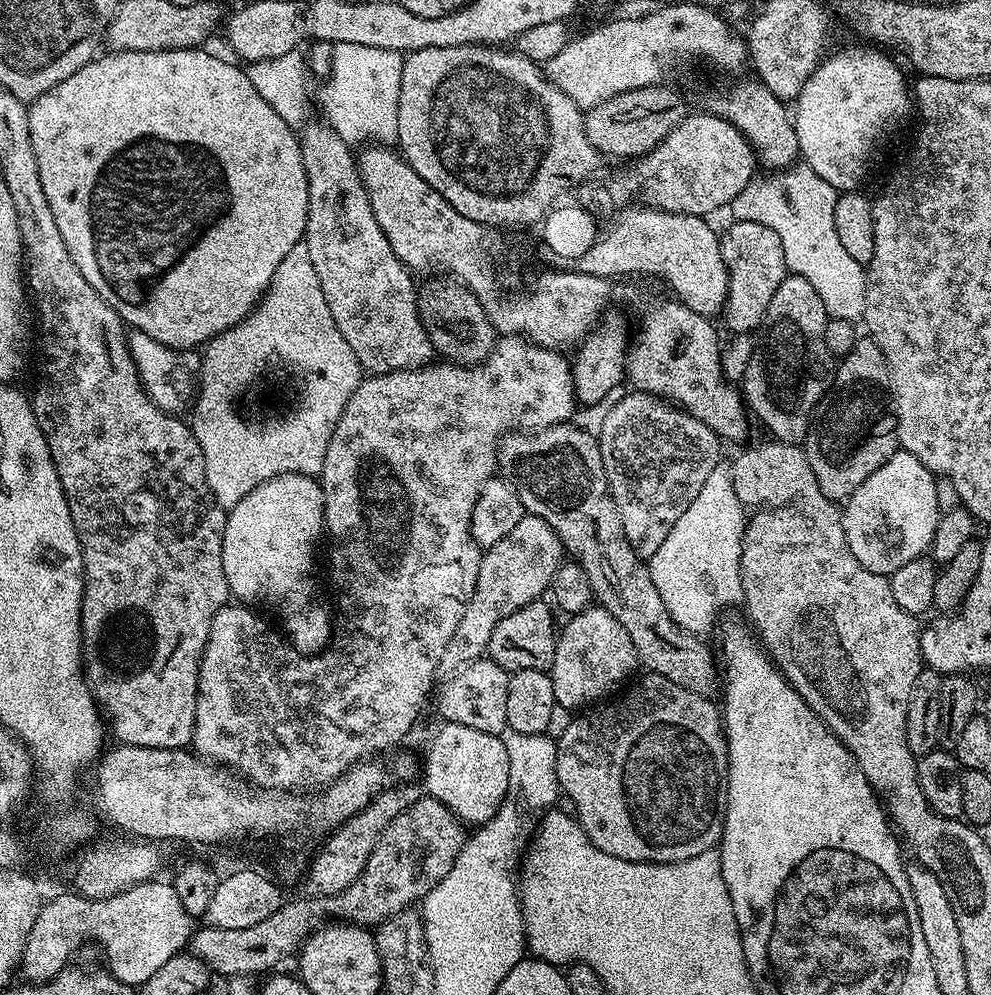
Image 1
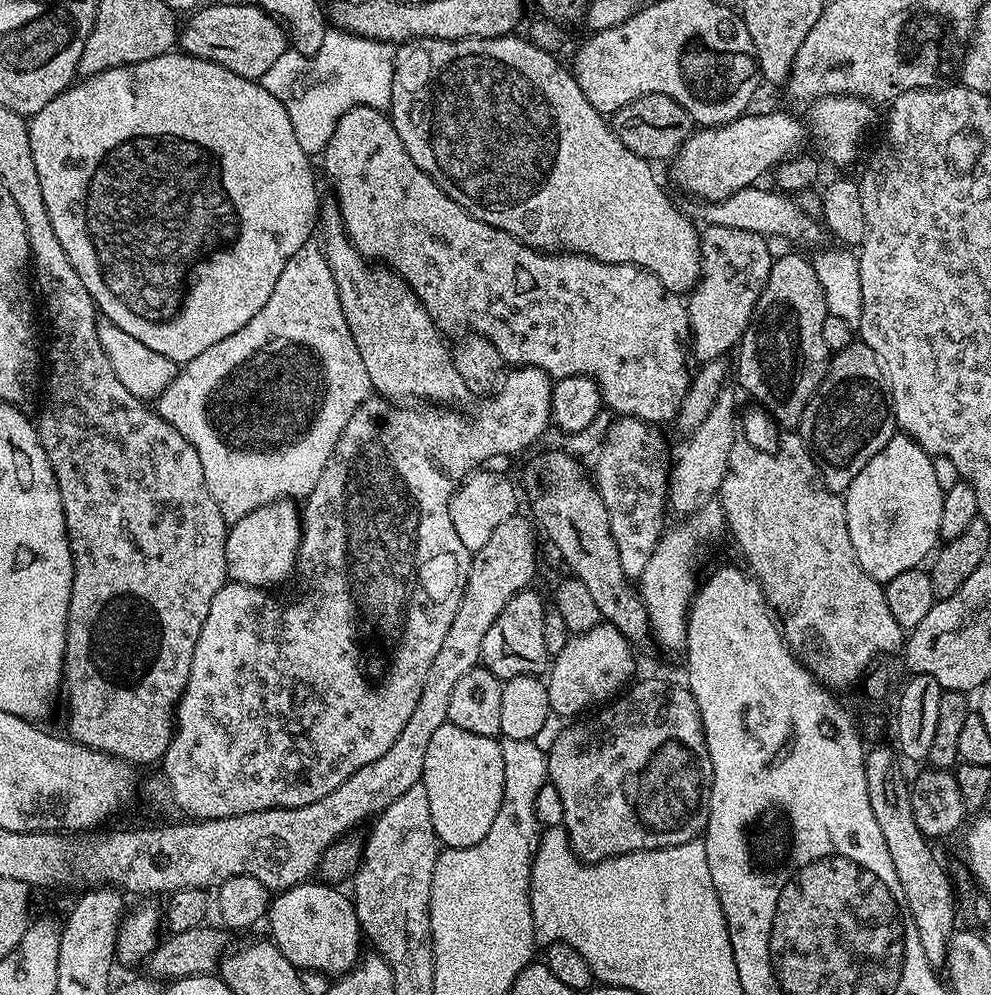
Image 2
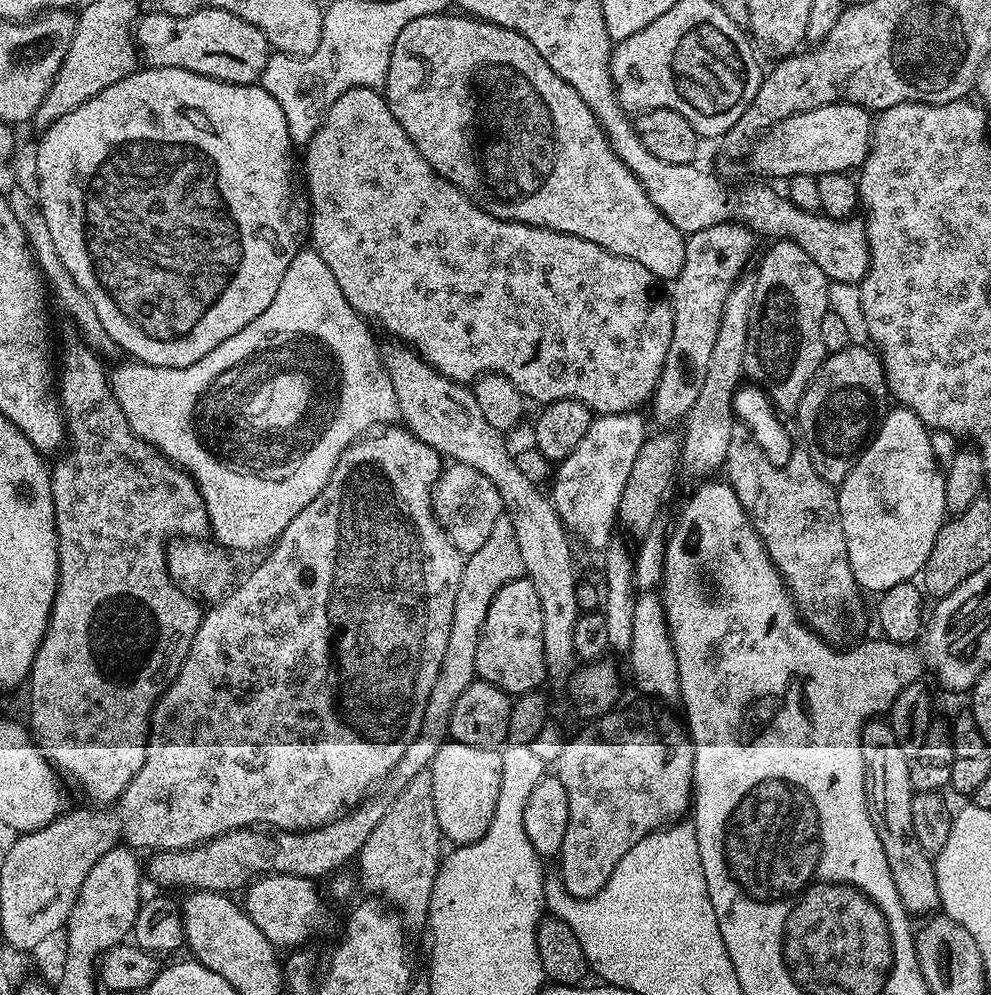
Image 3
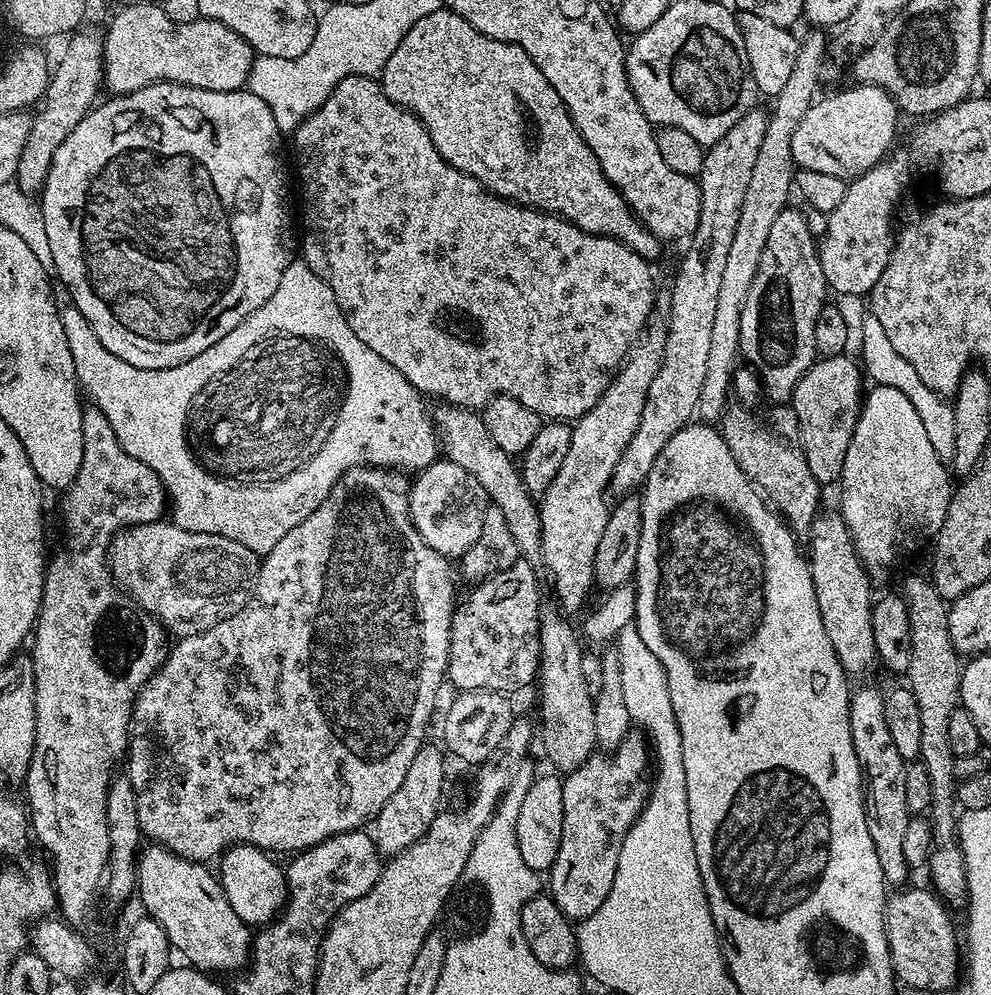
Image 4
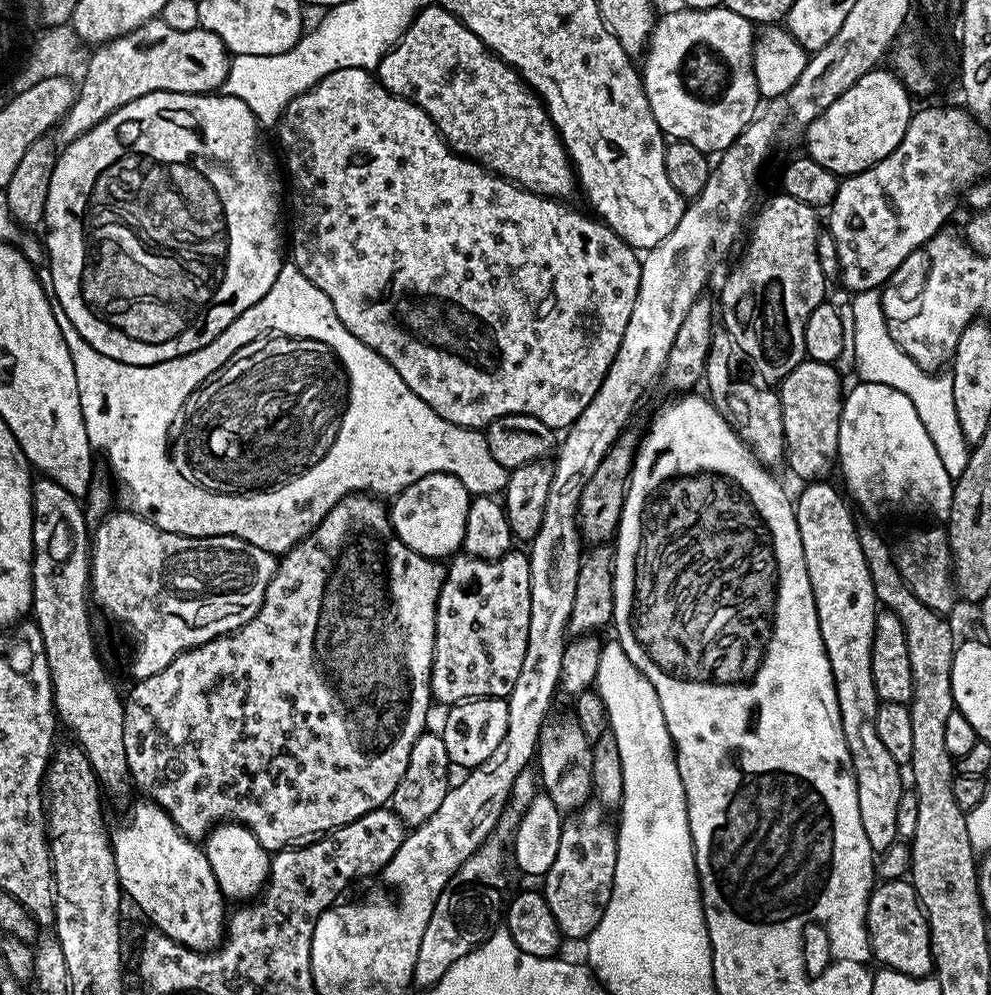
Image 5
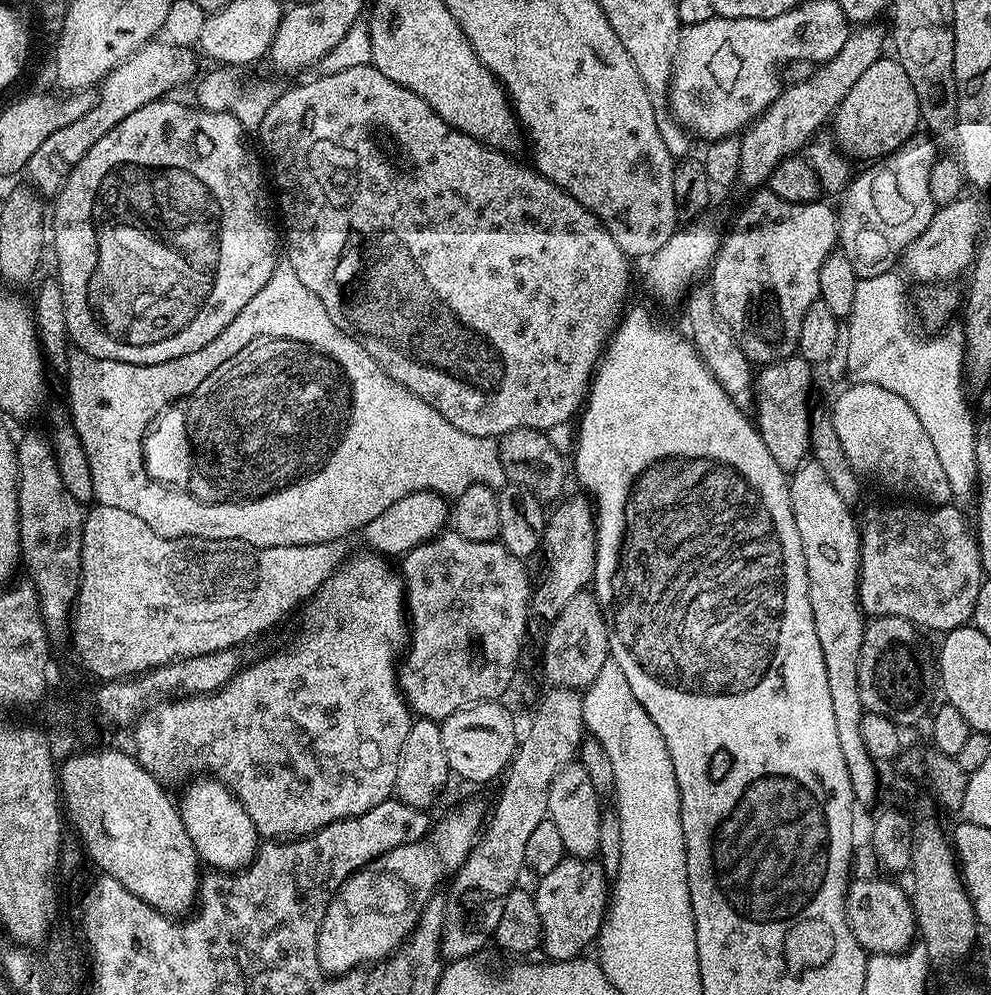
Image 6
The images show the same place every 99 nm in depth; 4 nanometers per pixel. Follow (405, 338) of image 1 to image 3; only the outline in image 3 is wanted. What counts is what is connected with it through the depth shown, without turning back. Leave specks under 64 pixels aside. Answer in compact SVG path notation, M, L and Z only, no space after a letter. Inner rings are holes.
M392 342L388 349L385 347L382 359L384 369L387 370L390 382L394 386L396 400L400 404L398 416L403 427L439 452L441 457L457 464L474 466L474 470L486 474L486 478L494 482L503 511L510 518L510 522L514 522L514 535L518 538L518 550L522 554L527 579L534 582L534 590L538 590L538 602L542 602L542 638L548 680L568 680L578 664L574 650L574 622L582 611L582 605L576 601L576 572L572 569L572 548L568 545L570 536L560 521L559 514L556 513L556 507L545 493L543 496L536 489L535 482L516 465L515 458L508 453L508 444L504 441L507 440L505 433L494 430L494 426L486 422L486 417L478 407L476 393L468 384L460 384L457 380L446 378L438 369L430 367L419 352L400 342Z

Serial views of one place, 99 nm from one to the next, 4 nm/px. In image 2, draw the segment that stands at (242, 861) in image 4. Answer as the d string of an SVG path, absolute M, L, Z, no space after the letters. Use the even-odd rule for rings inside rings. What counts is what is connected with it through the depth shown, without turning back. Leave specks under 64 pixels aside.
M305 882L296 884L292 888L285 888L277 891L271 897L271 904L268 906L266 923L270 933L270 939L277 950L282 953L297 970L308 972L329 972L332 978L339 978L345 972L349 972L356 961L362 955L360 940L362 944L362 933L356 905L353 897L347 891L339 892L339 887L328 882Z

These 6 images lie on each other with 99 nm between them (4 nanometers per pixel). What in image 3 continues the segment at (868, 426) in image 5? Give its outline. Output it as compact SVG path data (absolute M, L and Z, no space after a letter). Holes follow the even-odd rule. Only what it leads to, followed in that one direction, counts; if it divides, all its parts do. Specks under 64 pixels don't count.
M896 406L884 417L884 421L876 429L871 440L868 441L863 452L856 458L856 464L846 474L846 478L838 486L838 499L840 501L840 521L842 530L846 534L846 550L848 551L848 561L850 570L854 574L856 584L865 593L873 592L879 594L890 590L890 586L898 586L915 581L923 573L926 562L930 558L930 550L934 550L934 542L938 538L938 530L942 530L946 519L946 486L944 485L944 473L942 466L936 461L936 455L932 449L932 437L930 429L926 427L909 408Z

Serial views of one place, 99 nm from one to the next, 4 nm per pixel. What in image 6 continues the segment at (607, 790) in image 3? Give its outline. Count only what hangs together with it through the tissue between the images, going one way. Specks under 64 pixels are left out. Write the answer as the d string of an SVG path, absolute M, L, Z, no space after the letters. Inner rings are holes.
M565 858L558 862L558 866L549 873L541 875L540 885L534 888L538 918L542 918L542 952L549 961L577 959L588 947L593 947L599 937L600 927L604 924L604 917L610 903L610 880L605 876L602 866L592 858Z

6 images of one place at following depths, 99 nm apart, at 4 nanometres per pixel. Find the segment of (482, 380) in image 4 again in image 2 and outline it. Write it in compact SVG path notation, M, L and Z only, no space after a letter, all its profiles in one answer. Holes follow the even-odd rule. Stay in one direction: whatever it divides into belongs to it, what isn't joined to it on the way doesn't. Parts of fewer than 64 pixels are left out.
M357 106L346 110L346 114L342 114L342 118L337 122L334 134L330 134L330 142L324 147L322 159L324 159L324 172L332 179L332 188L336 191L334 203L340 209L340 217L344 223L348 241L360 251L365 260L383 262L397 276L401 276L420 299L437 328L445 333L456 332L459 328L468 328L464 330L486 337L498 350L498 354L502 354L505 365L537 368L545 372L547 376L551 376L553 381L571 376L586 376L598 386L601 401L607 407L609 404L616 411L617 417L637 416L639 420L647 420L652 426L663 425L663 420L671 421L675 417L683 398L687 396L690 381L690 371L688 372L690 356L686 351L686 341L690 336L688 306L677 293L666 290L666 286L662 286L662 282L658 282L654 274L633 264L598 262L593 256L579 256L578 253L567 250L559 254L545 254L539 252L537 248L526 246L518 238L506 234L506 230L498 230L474 218L469 212L462 210L462 206L458 206L454 198L445 194L438 186L438 182L430 178L430 174L414 166L410 154L406 154L406 146L402 138L398 138L398 130L394 130L391 119L381 109Z

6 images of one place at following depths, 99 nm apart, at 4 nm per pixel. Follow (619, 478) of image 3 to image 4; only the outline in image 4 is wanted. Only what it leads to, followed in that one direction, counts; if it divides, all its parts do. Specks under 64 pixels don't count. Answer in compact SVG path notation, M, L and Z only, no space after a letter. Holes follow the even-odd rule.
M649 323L639 341L633 344L628 358L616 371L608 388L598 398L598 402L586 415L575 421L570 438L570 450L566 450L566 458L562 461L562 470L554 474L554 482L544 491L539 501L540 510L540 556L544 560L544 568L552 579L552 588L556 591L556 600L565 613L576 612L584 604L588 591L594 588L594 560L598 542L601 541L602 530L606 527L609 505L604 505L604 491L609 491L612 475L618 466L618 458L626 450L630 438L634 438L634 430L642 418L642 406L646 406L646 394L650 394L650 382L654 382L654 374L658 374L658 366L662 362L662 354L666 346L666 328L663 323Z

